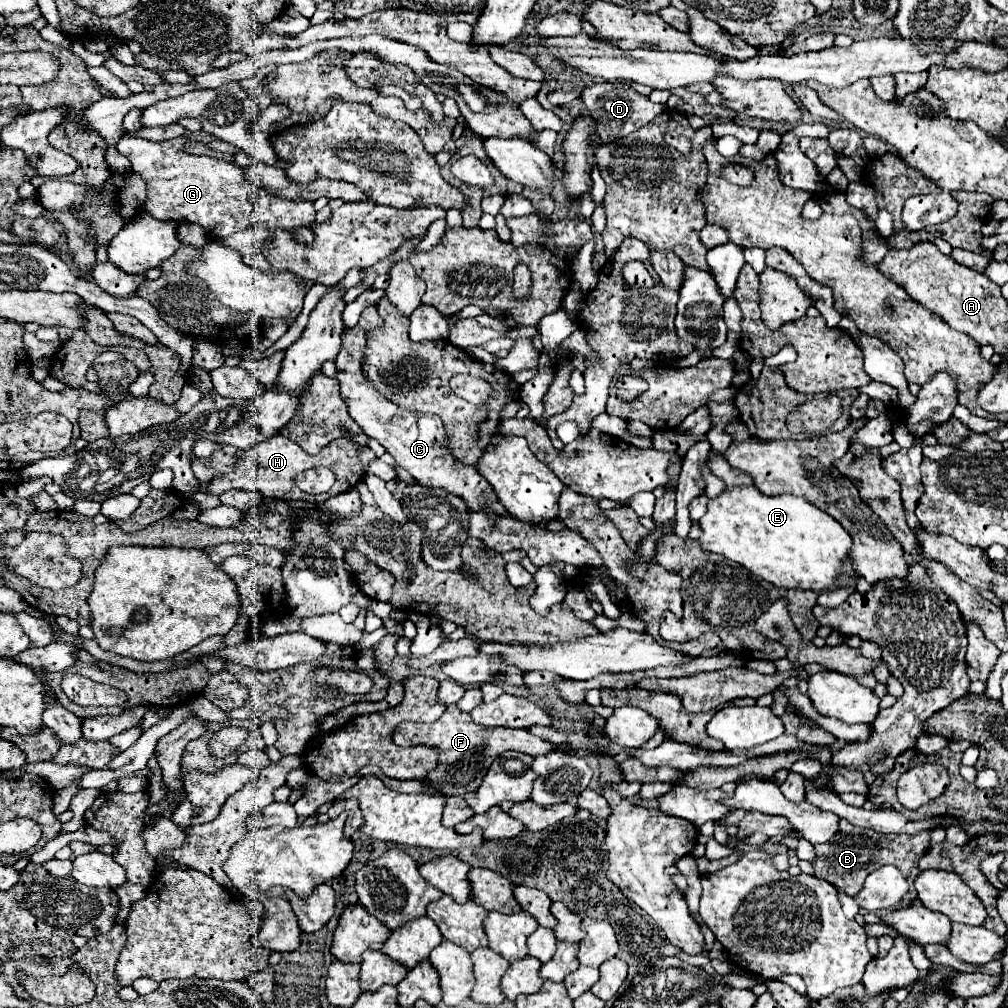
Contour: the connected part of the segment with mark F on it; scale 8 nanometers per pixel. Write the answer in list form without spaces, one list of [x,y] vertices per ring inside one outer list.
[[[450,705],[444,715],[426,725],[426,723],[400,723],[394,731],[394,743],[396,745],[430,745],[430,747],[438,747],[440,749],[440,763],[436,769],[430,771],[430,775],[424,779],[432,785],[436,785],[438,789],[442,789],[442,793],[446,797],[450,795],[462,795],[462,793],[474,793],[480,787],[482,777],[486,775],[488,767],[492,765],[492,761],[502,753],[502,751],[520,751],[520,753],[528,753],[532,757],[542,755],[542,753],[550,753],[554,751],[554,745],[550,745],[548,741],[528,733],[526,729],[506,729],[506,727],[478,727],[472,717],[464,711],[460,711],[456,705]]]

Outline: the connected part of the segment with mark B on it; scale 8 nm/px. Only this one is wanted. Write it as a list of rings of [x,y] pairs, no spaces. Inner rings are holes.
[[[838,831],[838,835],[834,835],[834,839],[830,839],[830,843],[814,845],[816,857],[812,861],[812,867],[814,867],[814,875],[818,879],[824,879],[824,881],[832,883],[834,887],[838,887],[840,891],[844,891],[850,897],[856,895],[862,889],[864,879],[874,869],[878,869],[878,867],[882,867],[886,863],[898,867],[902,871],[902,875],[908,879],[910,887],[912,887],[914,877],[920,871],[918,861],[928,851],[928,847],[930,847],[930,833],[884,835],[884,833],[872,831],[870,835],[846,835],[846,833]]]

